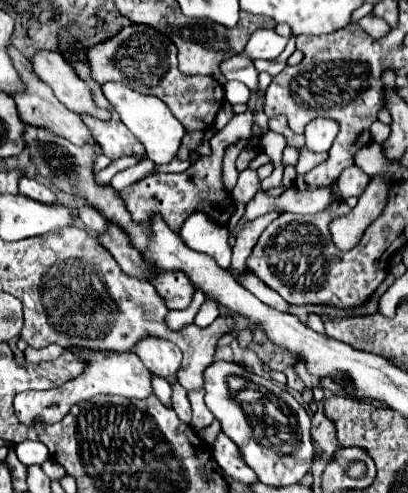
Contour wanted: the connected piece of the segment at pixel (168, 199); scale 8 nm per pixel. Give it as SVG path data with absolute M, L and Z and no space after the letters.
M259 93L251 95L251 101L247 105L247 111L241 115L235 115L225 129L217 131L215 137L211 139L211 155L203 157L199 161L195 161L187 171L183 173L161 173L161 175L151 175L143 181L137 181L133 185L129 185L127 189L119 191L127 211L131 213L131 219L135 223L147 223L151 221L153 215L161 215L163 221L169 225L171 231L179 233L183 221L195 213L201 211L205 215L209 215L211 221L215 221L217 225L225 227L227 221L231 219L231 215L235 213L235 201L231 197L231 193L225 189L223 179L221 179L221 161L223 161L223 153L231 143L237 143L241 139L247 139L251 135L251 125L253 125L253 107L259 99Z

